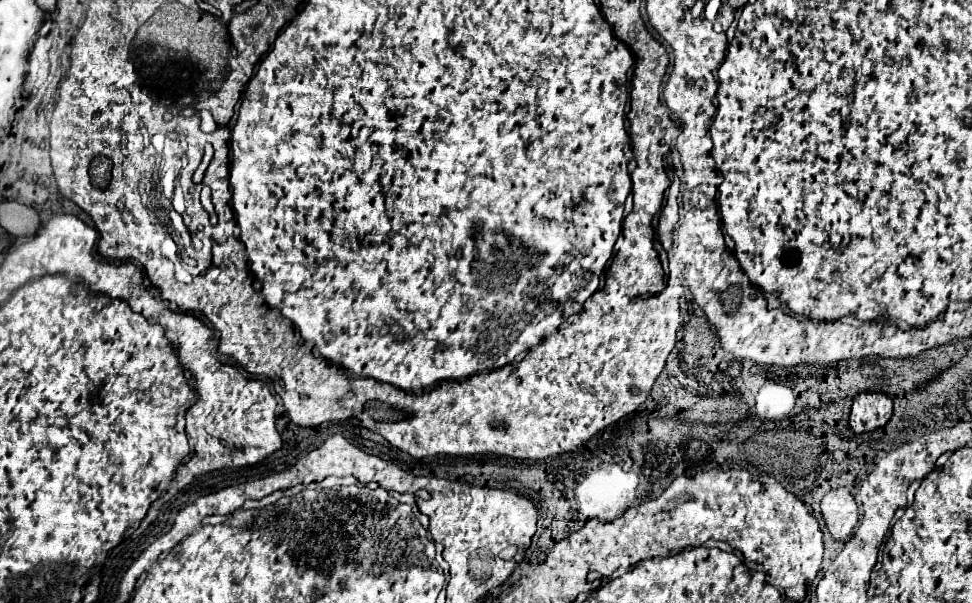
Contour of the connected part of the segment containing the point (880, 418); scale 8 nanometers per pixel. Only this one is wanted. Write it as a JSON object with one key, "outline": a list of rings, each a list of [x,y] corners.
{"outline":[[[860,392],[852,402],[850,428],[856,434],[872,432],[892,418],[892,400],[882,392]]]}

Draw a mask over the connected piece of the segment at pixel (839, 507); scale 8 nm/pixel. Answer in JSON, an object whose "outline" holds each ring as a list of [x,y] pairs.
{"outline":[[[848,488],[830,490],[822,498],[822,518],[834,540],[846,540],[858,524],[858,506]]]}

